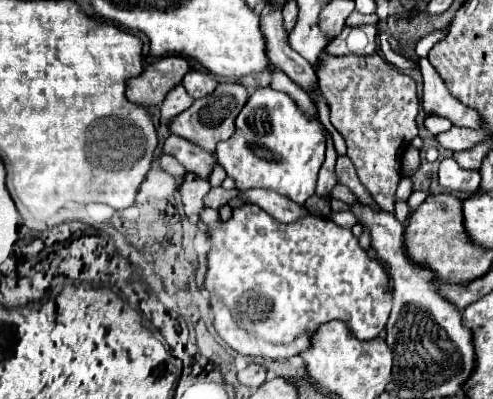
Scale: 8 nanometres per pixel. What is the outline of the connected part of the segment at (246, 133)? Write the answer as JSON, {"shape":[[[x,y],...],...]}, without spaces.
{"shape":[[[257,88],[247,106],[239,112],[235,134],[217,144],[219,164],[235,180],[237,190],[267,188],[275,190],[297,204],[305,204],[315,194],[319,168],[325,160],[325,128],[313,116],[305,114],[285,92]]]}

